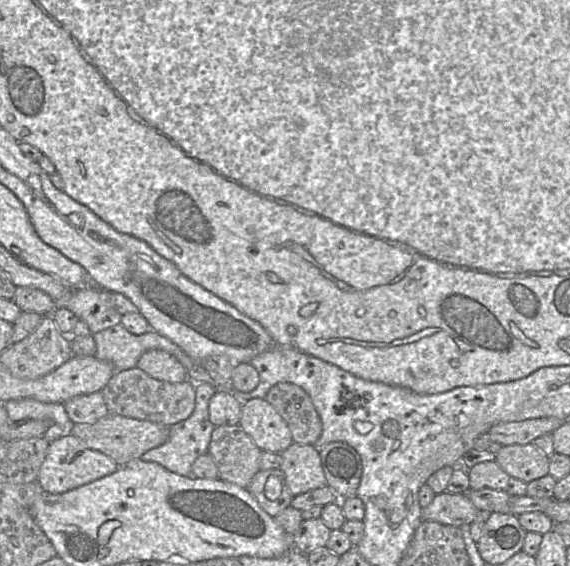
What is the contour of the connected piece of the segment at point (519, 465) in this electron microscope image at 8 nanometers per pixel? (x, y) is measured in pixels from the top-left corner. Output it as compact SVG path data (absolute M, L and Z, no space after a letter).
M534 443L503 446L495 462L510 476L530 483L549 475L549 457Z

